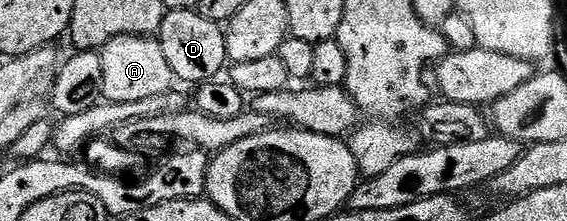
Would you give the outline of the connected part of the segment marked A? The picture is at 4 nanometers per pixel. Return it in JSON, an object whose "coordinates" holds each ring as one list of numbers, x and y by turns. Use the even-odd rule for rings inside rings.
{"coordinates":[[119,36,100,47,103,64,101,93,108,102,138,102,163,96,174,89,175,79,171,64,163,54,160,41,153,36]]}

